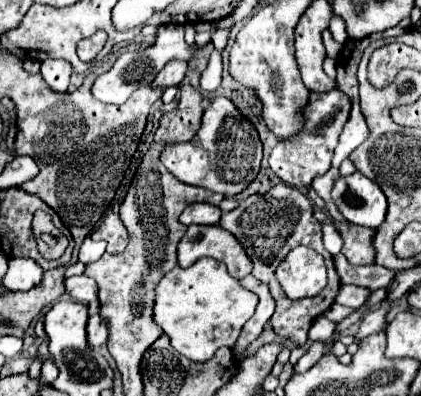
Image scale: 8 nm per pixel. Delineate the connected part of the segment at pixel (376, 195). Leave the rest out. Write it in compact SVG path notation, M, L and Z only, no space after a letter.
M360 171L340 177L332 187L332 199L344 219L350 223L374 229L384 223L388 207L386 197L382 189Z

